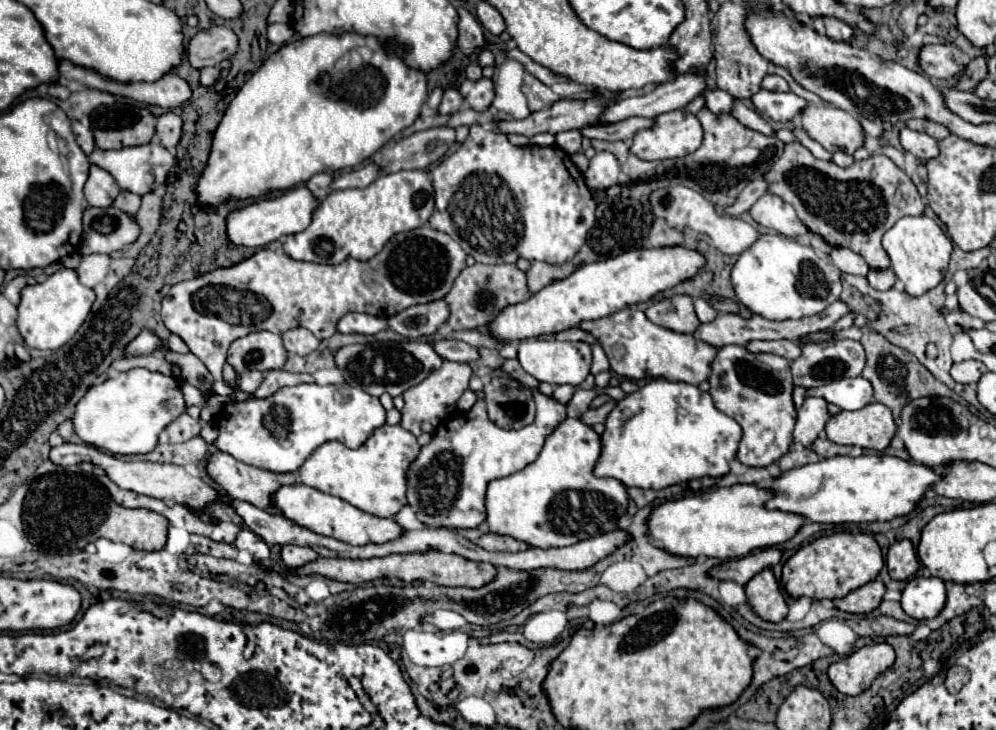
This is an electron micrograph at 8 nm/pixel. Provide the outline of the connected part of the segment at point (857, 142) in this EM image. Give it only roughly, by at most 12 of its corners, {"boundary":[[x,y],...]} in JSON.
{"boundary":[[805,107],[803,129],[853,155],[865,131],[837,107]]}

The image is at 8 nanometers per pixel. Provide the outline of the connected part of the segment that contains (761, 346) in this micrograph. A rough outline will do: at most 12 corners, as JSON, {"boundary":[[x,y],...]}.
{"boundary":[[751,341],[751,353],[775,353],[797,359],[801,345],[797,341]]}

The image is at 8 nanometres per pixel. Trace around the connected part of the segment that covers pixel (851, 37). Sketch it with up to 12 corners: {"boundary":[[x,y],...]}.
{"boundary":[[833,17],[813,19],[819,35],[833,41],[855,41],[855,31]]}

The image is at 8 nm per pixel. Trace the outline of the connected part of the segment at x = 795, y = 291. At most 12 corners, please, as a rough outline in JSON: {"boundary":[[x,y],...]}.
{"boundary":[[761,235],[731,283],[773,321],[819,315],[841,271],[813,247]]}

